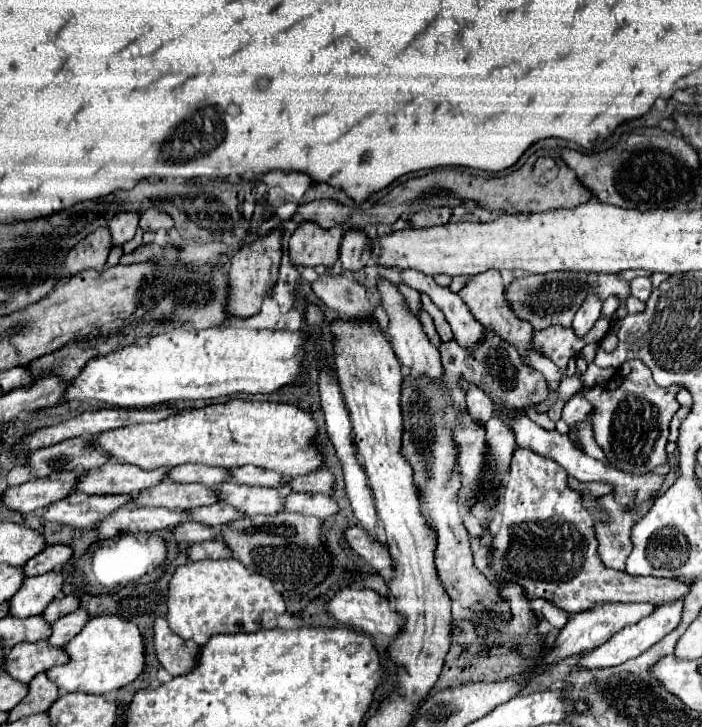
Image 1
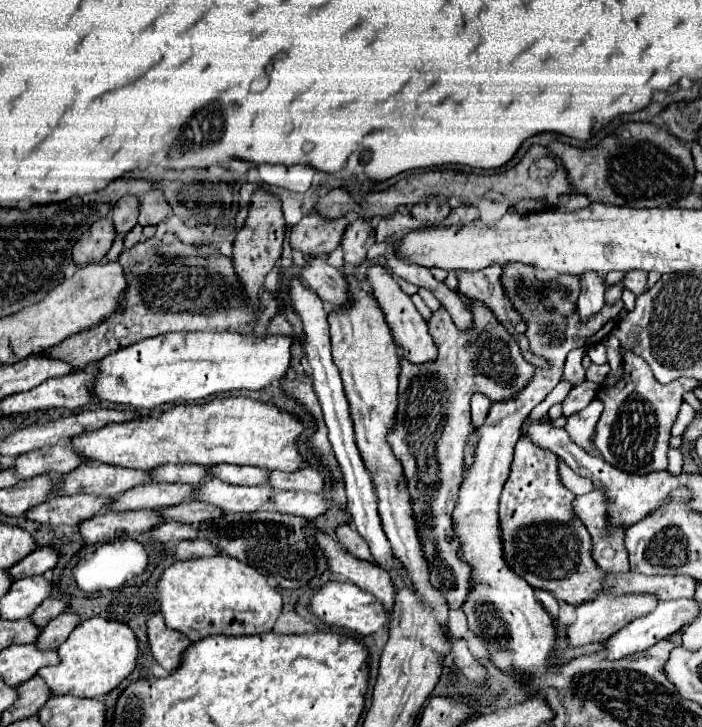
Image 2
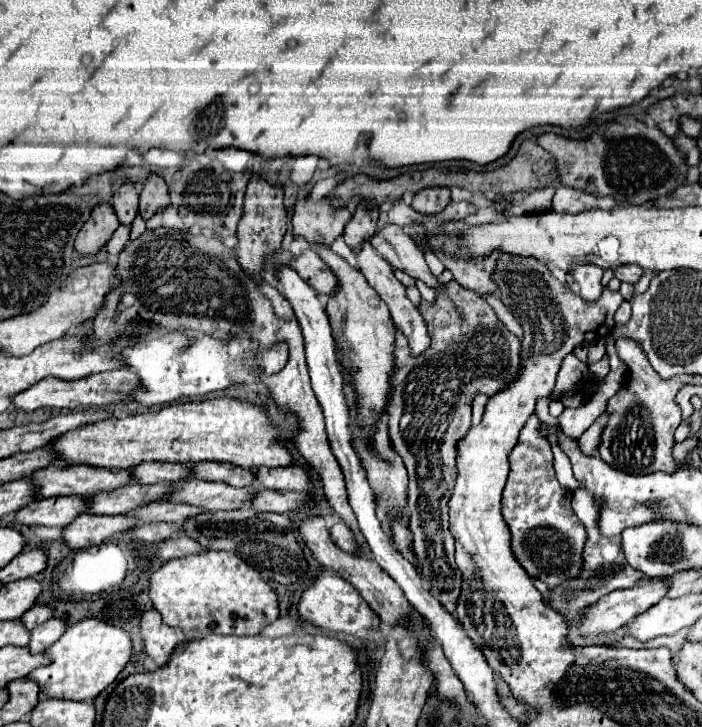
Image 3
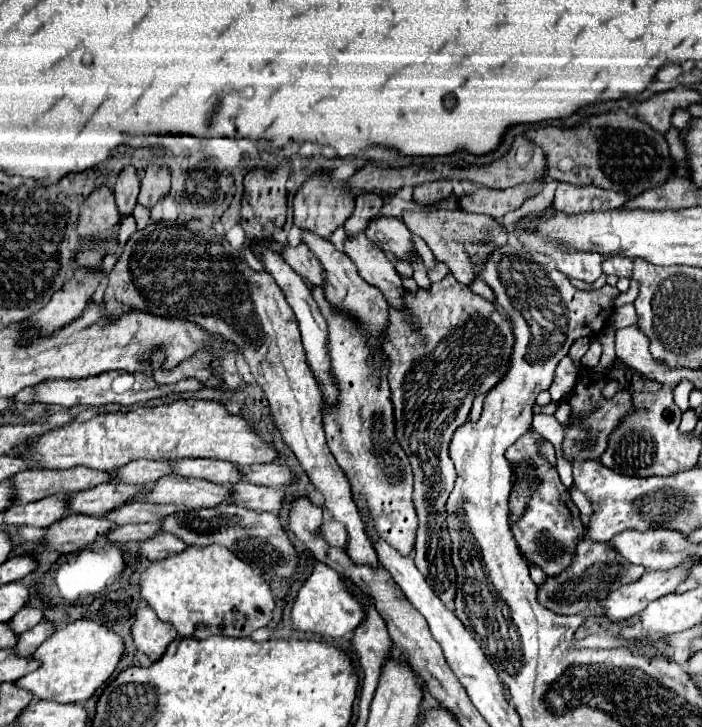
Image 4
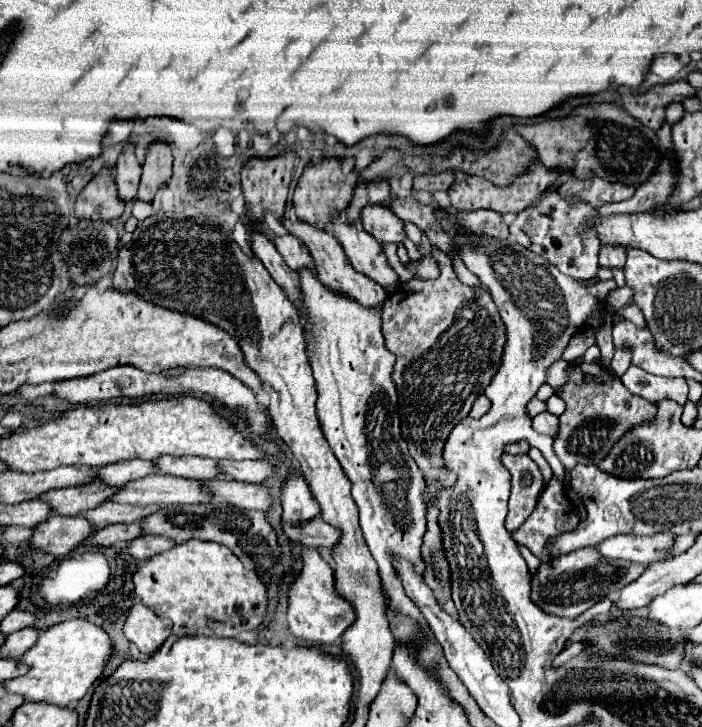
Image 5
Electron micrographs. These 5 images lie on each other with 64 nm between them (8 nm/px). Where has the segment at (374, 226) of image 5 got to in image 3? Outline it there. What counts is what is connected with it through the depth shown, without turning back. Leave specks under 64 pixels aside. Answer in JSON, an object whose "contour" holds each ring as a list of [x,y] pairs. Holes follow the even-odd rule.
{"contour":[[[384,226],[370,238],[370,244],[378,250],[378,254],[382,254],[382,258],[386,258],[392,264],[392,268],[400,268],[412,278],[424,280],[432,288],[440,288],[436,278],[428,270],[418,244],[404,232],[402,226]]]}

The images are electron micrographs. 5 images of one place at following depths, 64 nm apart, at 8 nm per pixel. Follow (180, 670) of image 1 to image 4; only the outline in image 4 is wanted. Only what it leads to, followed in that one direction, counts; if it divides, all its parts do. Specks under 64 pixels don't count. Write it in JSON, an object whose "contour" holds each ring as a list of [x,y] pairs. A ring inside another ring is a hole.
{"contour":[[[140,606],[130,628],[134,644],[142,650],[150,660],[160,658],[166,646],[176,638],[176,630],[170,622],[162,622],[156,612],[148,606]]]}

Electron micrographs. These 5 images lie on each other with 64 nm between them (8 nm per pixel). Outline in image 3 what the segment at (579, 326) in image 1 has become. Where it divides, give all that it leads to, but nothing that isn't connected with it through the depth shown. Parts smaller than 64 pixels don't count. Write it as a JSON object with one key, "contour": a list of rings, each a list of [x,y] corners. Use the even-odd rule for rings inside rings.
{"contour":[[[582,262],[582,264],[572,266],[568,274],[580,286],[580,296],[582,298],[592,302],[592,300],[596,300],[600,296],[600,292],[602,292],[600,280],[602,280],[602,274],[604,274],[604,270],[600,266],[594,266],[592,262]]]}

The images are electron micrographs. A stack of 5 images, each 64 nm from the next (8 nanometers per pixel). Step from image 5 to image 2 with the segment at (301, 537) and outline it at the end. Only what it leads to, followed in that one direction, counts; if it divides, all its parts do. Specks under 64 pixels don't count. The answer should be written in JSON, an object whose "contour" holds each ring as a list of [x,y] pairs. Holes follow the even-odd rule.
{"contour":[[[340,524],[340,526],[336,528],[336,538],[338,538],[338,542],[340,542],[352,556],[356,556],[356,558],[360,558],[360,560],[370,560],[370,562],[374,562],[370,550],[368,550],[368,544],[364,542],[364,538],[362,538],[350,524]]]}

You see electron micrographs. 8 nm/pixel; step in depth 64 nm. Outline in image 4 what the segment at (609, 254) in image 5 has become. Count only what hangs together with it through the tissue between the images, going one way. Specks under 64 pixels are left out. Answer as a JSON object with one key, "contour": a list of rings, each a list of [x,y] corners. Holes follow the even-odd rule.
{"contour":[[[602,256],[602,272],[604,274],[616,274],[616,276],[626,276],[632,274],[632,260],[624,256]]]}

